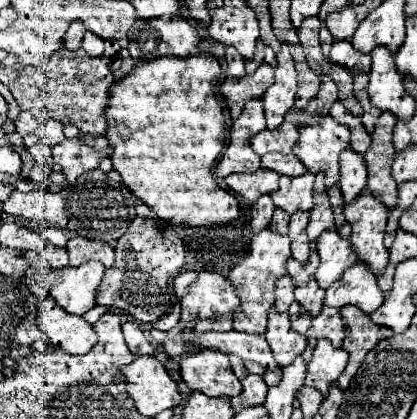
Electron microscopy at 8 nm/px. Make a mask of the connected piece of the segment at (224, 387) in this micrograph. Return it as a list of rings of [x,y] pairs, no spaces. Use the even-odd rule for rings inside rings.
[[[200,350],[192,358],[180,360],[182,380],[190,390],[214,398],[232,398],[242,392],[242,382],[230,368],[228,356],[218,350]]]

